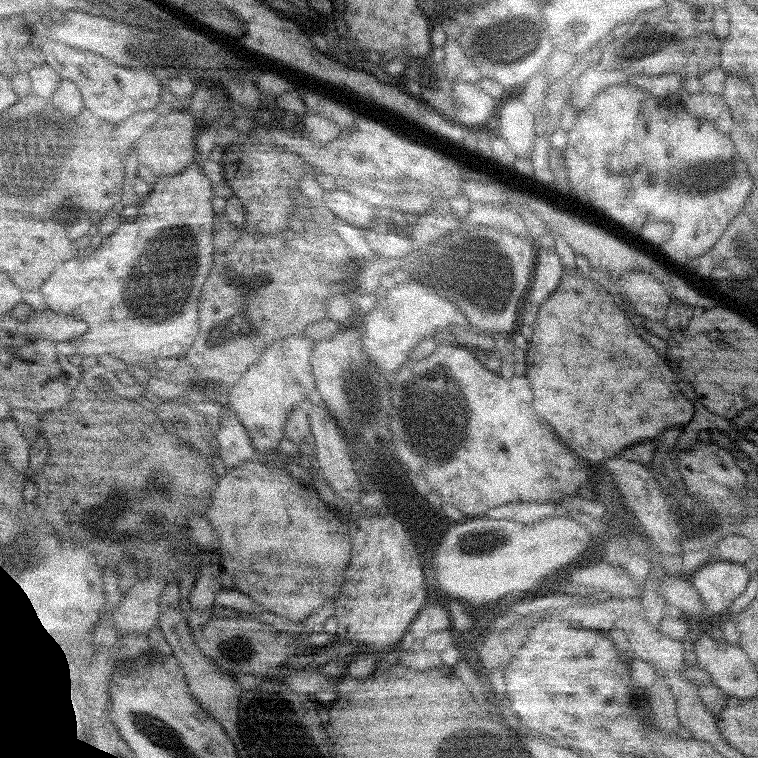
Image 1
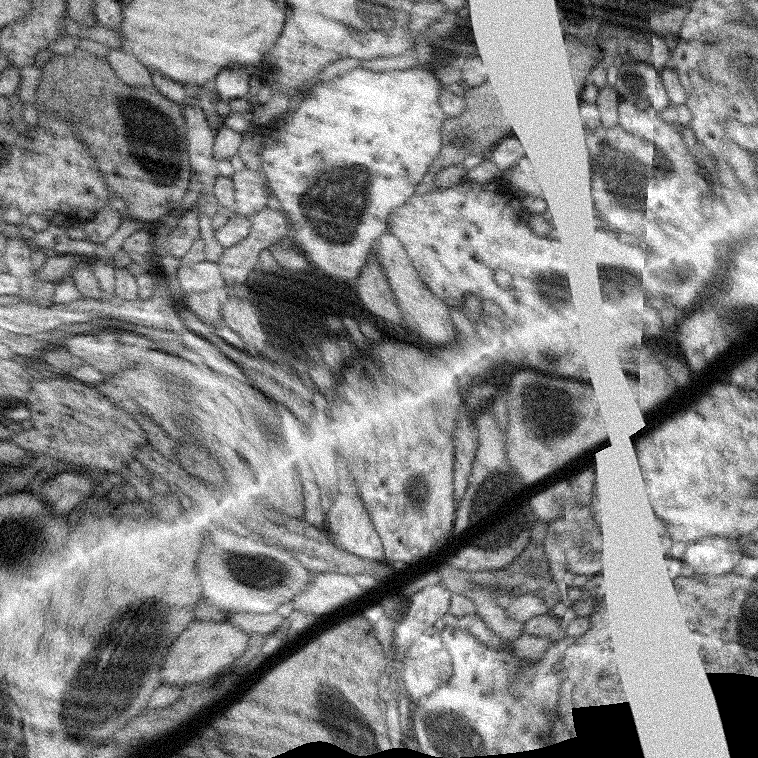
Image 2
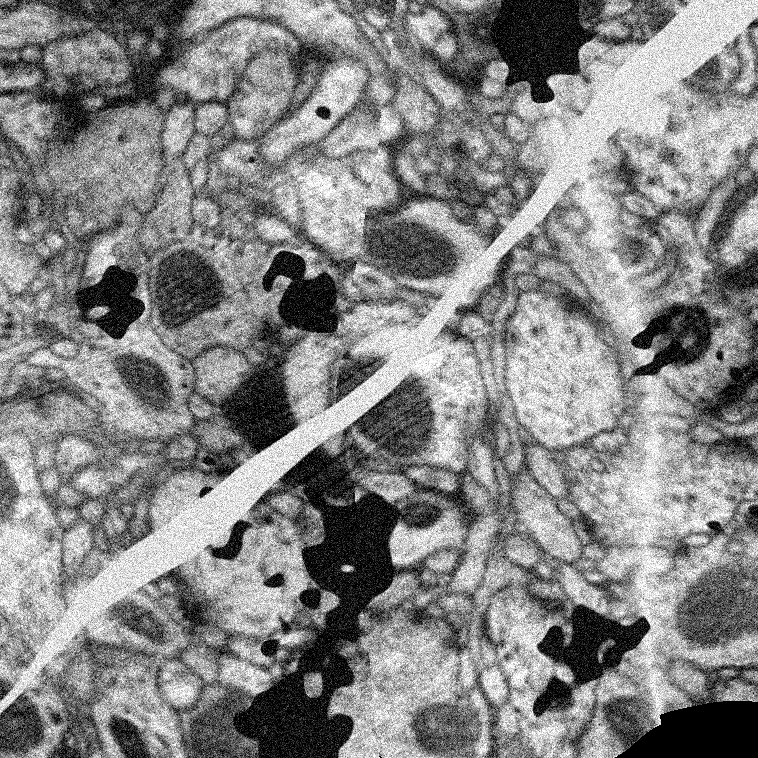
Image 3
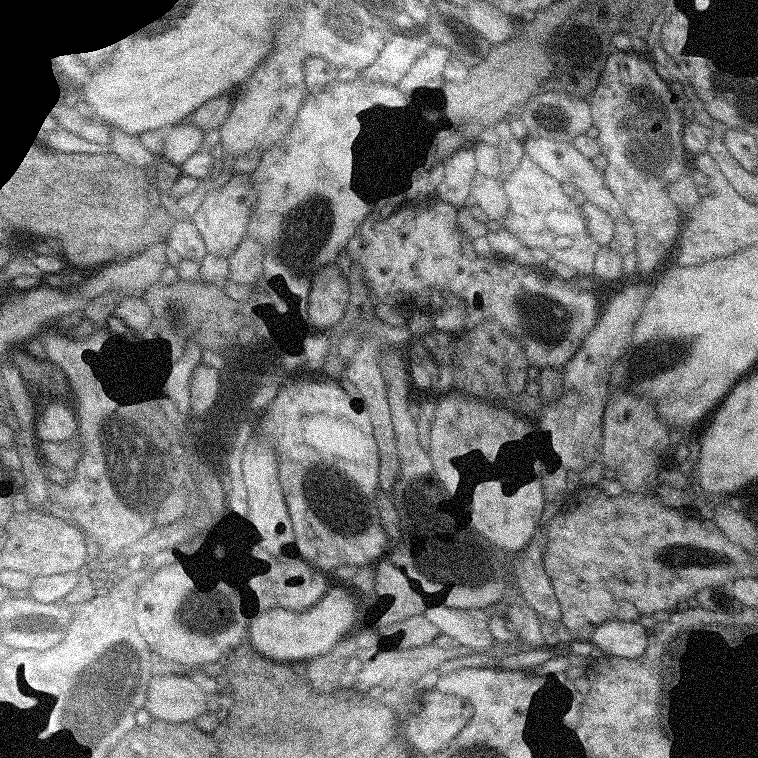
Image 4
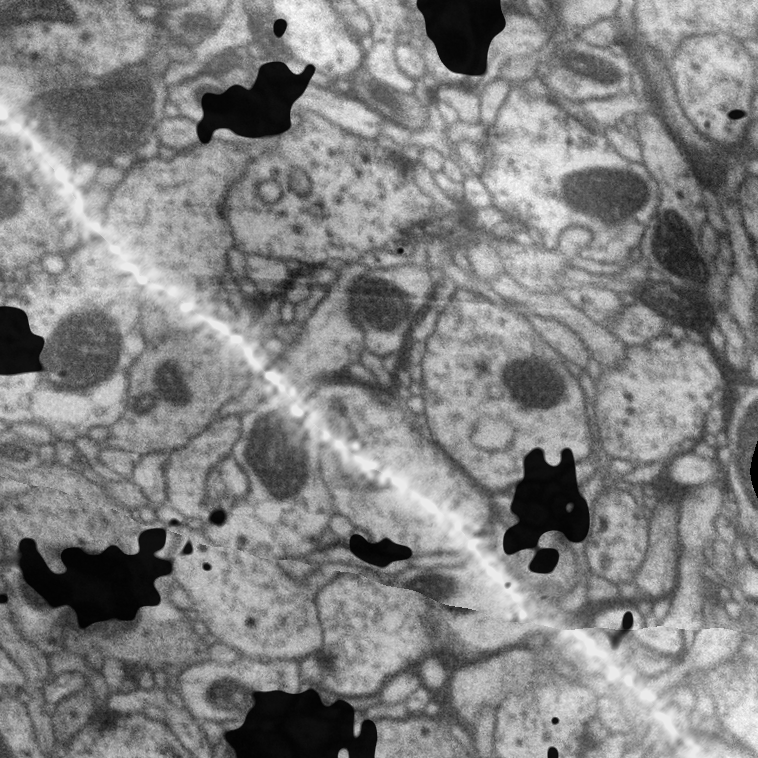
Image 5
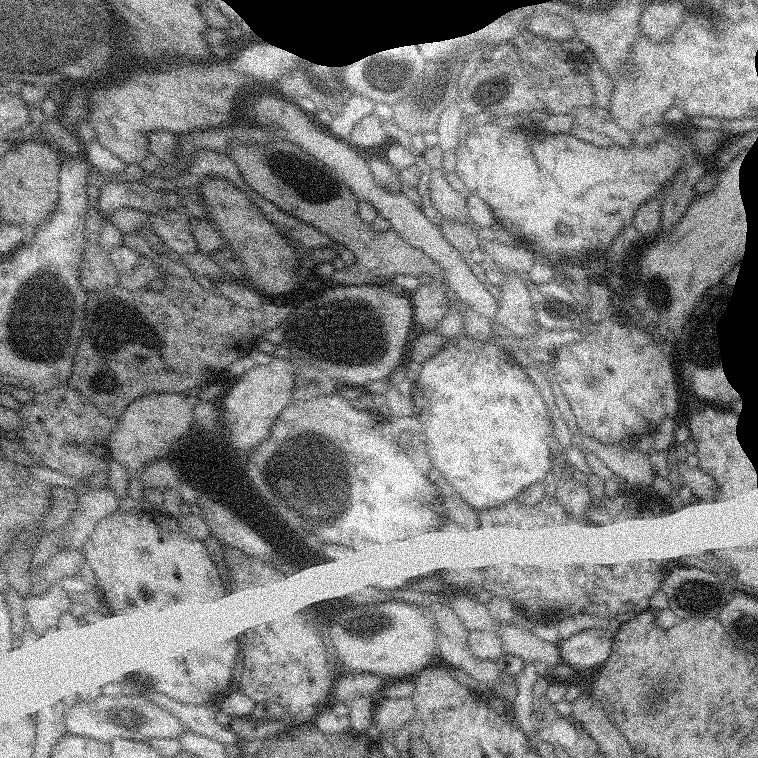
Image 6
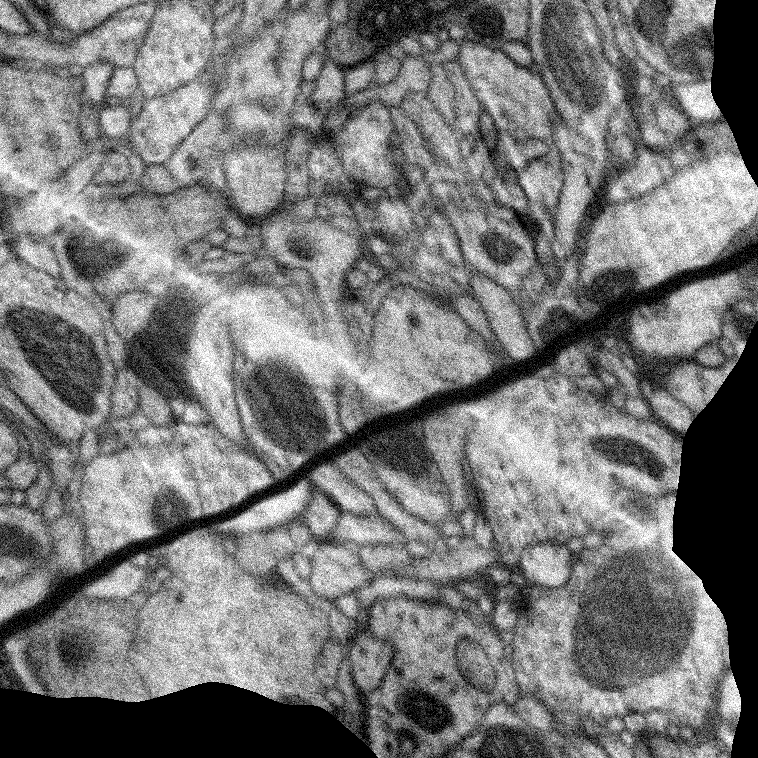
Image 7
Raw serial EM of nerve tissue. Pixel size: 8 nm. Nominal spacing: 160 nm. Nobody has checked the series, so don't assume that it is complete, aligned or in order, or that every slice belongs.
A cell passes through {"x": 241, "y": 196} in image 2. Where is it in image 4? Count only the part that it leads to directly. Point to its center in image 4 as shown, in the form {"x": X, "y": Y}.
{"x": 228, "y": 212}

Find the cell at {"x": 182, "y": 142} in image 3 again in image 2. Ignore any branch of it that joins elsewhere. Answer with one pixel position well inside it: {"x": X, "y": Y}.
{"x": 233, "y": 83}

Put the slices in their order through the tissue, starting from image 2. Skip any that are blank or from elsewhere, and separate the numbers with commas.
2, 4, 7, 3, 6, 1, 5

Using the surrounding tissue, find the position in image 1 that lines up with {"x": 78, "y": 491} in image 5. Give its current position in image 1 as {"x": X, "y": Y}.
{"x": 160, "y": 425}

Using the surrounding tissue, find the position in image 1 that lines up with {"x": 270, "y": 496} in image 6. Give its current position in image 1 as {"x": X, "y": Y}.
{"x": 389, "y": 450}

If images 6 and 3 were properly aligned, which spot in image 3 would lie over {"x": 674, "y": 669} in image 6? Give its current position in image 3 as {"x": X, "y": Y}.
{"x": 745, "y": 589}

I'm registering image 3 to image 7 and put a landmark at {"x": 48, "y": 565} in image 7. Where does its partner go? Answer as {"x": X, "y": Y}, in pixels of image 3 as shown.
{"x": 137, "y": 622}

